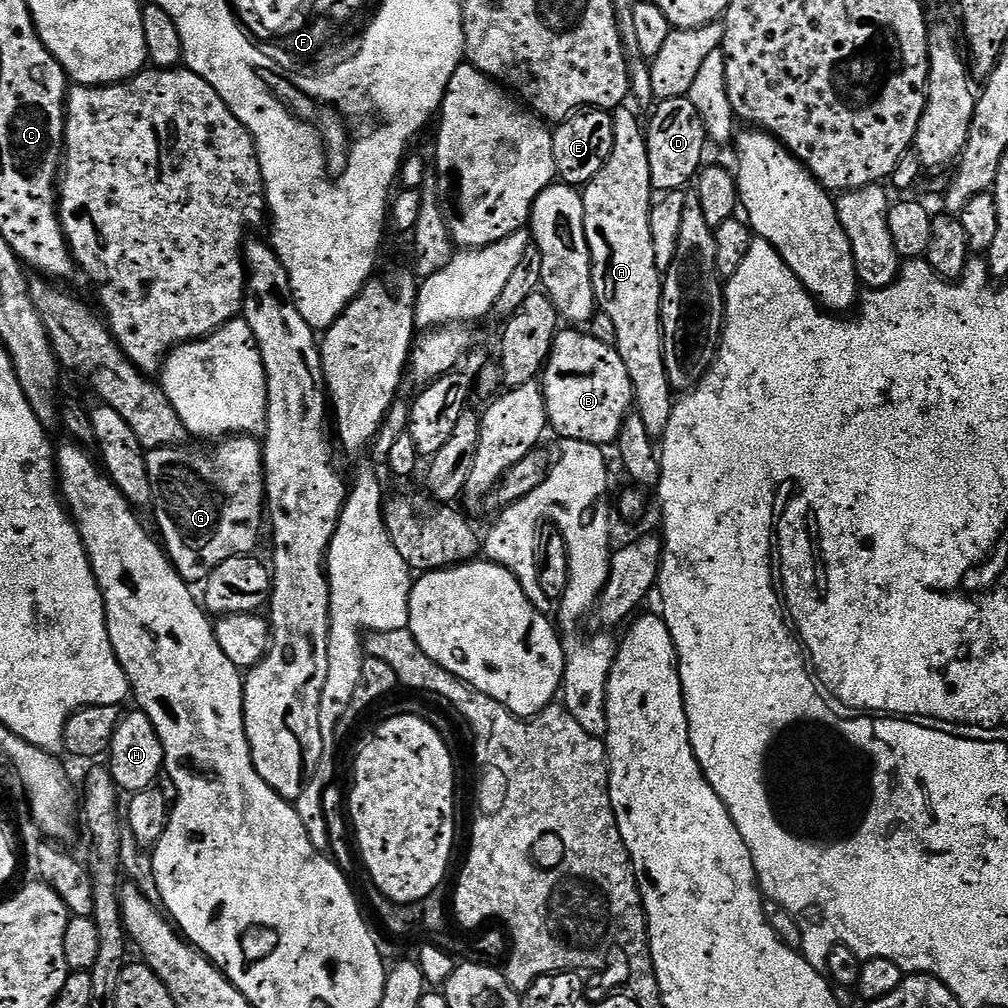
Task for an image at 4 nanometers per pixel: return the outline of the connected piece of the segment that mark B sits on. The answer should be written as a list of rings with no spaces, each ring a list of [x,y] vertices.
[[[584,330],[557,331],[552,343],[552,353],[542,373],[542,387],[548,428],[557,432],[560,440],[581,440],[601,446],[615,445],[620,438],[624,420],[633,411],[634,397],[630,374],[626,370],[626,362],[622,362],[620,353],[615,347],[598,342],[597,338]]]

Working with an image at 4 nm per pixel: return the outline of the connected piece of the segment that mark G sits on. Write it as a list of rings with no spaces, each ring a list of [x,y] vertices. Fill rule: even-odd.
[[[233,434],[221,439],[220,444],[213,452],[199,452],[189,446],[173,446],[171,448],[154,448],[147,453],[148,473],[150,474],[150,486],[152,487],[152,508],[156,512],[156,524],[160,527],[159,539],[164,545],[164,551],[168,553],[168,559],[176,568],[176,572],[187,580],[189,585],[196,586],[207,581],[208,575],[218,567],[226,558],[235,556],[247,556],[255,553],[256,543],[260,540],[260,527],[266,524],[266,497],[264,495],[264,449],[261,441],[252,434]]]

